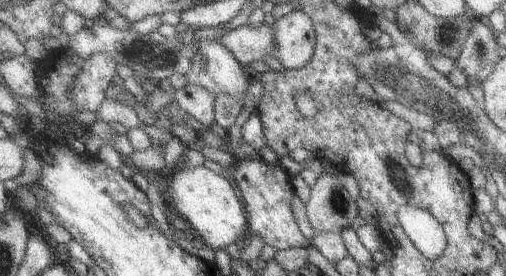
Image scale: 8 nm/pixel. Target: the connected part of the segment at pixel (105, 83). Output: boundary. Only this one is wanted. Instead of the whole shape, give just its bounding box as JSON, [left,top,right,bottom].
[72,53,117,111]

